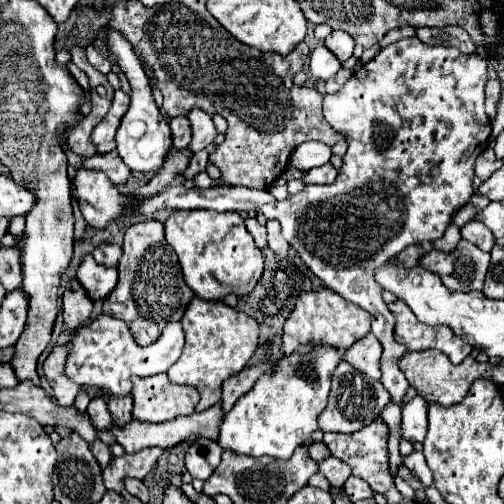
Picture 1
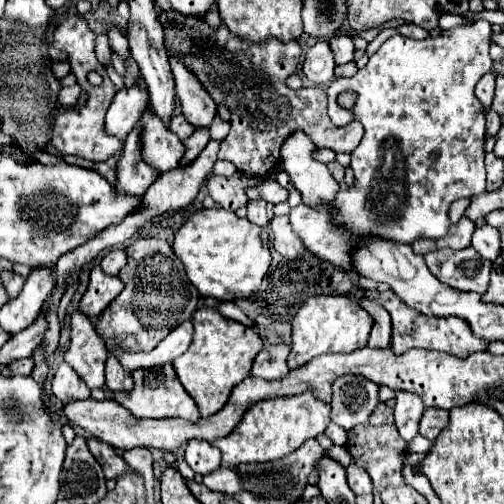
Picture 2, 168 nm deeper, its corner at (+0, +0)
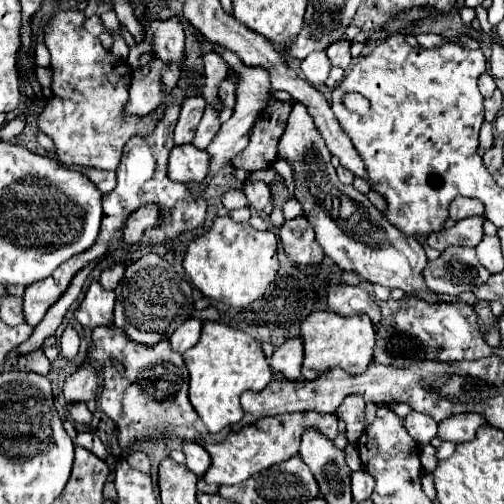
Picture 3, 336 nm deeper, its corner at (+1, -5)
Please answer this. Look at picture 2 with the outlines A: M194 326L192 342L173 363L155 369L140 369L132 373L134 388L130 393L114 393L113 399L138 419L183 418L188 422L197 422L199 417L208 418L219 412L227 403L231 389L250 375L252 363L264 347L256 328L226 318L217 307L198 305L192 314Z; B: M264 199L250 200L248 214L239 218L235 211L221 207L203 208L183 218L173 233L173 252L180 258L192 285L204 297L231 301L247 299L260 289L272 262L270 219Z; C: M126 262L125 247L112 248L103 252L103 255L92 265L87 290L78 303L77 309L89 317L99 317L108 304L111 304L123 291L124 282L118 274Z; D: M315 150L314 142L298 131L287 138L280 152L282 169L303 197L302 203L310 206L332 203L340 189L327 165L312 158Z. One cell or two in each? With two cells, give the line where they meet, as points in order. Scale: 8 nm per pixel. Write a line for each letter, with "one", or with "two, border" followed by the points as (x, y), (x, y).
A: two, border (172, 363), (171, 365), (178, 380), (195, 402), (200, 416)
B: two, border (246, 216), (261, 228), (268, 229)
C: two, border (97, 262), (98, 266), (105, 273), (117, 275)
D: one

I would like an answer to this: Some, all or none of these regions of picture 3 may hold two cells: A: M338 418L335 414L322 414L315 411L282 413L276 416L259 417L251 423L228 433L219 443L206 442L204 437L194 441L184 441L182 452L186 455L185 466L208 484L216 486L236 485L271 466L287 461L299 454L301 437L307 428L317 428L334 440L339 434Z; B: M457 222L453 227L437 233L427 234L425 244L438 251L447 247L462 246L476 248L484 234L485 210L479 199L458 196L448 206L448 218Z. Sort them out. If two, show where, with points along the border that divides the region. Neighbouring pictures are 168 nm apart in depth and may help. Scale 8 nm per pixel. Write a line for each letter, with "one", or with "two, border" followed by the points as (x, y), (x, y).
A: two, border (195, 442), (207, 452), (210, 458), (209, 467), (202, 477)
B: two, border (484, 215), (473, 214), (465, 216), (457, 222)

